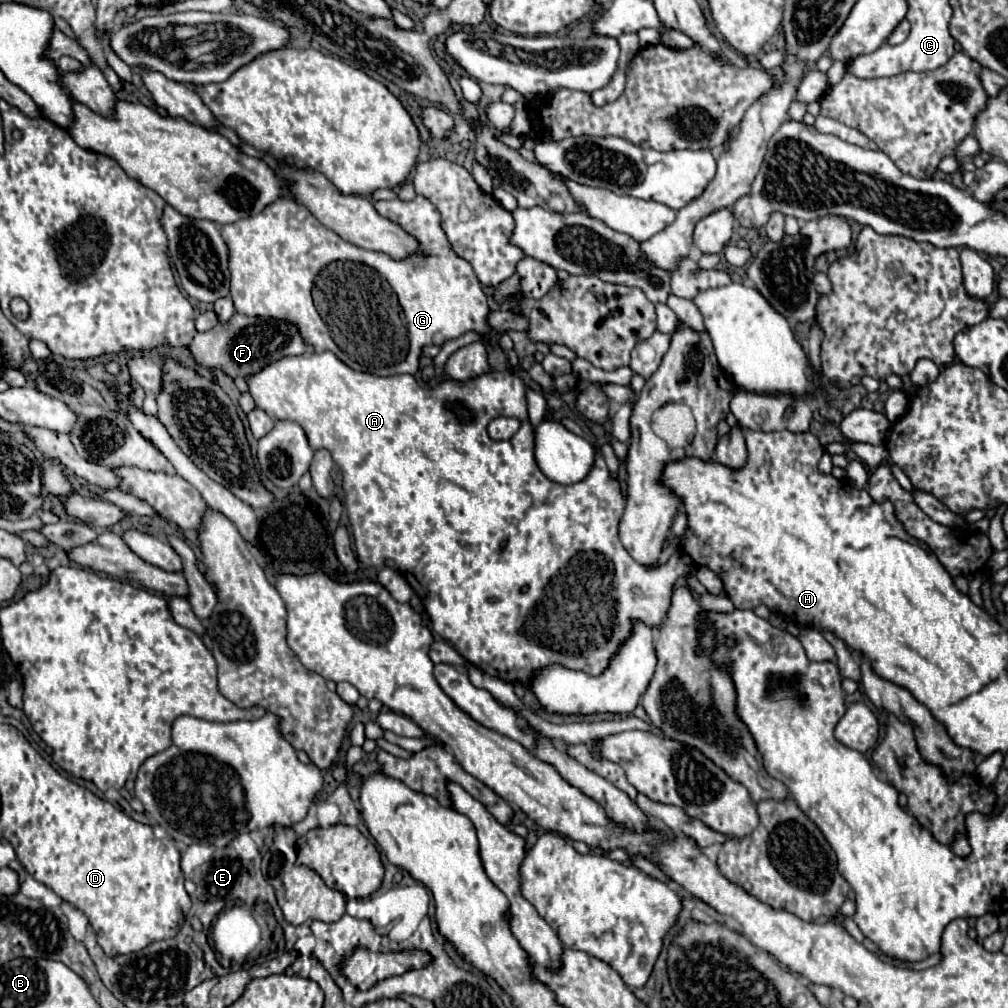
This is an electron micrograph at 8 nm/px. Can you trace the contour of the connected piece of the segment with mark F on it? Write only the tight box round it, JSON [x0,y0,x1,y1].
[190,314,310,376]

